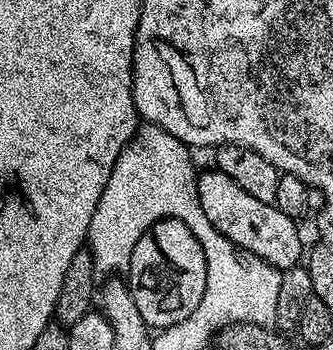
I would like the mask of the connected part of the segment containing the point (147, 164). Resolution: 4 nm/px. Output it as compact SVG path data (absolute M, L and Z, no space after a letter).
M144 123L123 147L113 166L113 174L109 174L109 182L105 182L105 190L101 190L97 210L93 210L87 231L96 273L126 273L133 246L137 246L137 238L141 238L141 234L145 234L159 220L168 219L167 180L191 182L196 179L197 167L191 161L191 155L193 152L188 145L149 123Z

